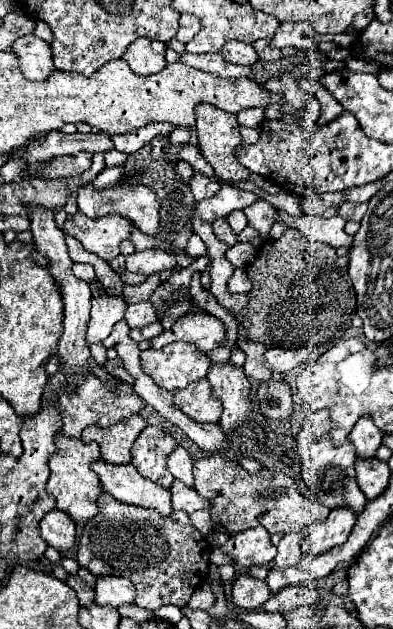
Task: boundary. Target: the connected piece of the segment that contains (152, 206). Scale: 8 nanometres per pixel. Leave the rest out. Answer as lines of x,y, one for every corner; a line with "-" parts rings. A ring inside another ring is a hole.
92,184
84,186
82,192
78,192
78,210
84,212
84,216
88,218
102,218
102,216
110,216
110,214
120,214
124,218
128,218
130,222
134,222
144,234
152,236
158,232
158,210
160,210
160,202
154,194
152,188
148,186
112,186
108,190
96,192
92,188

